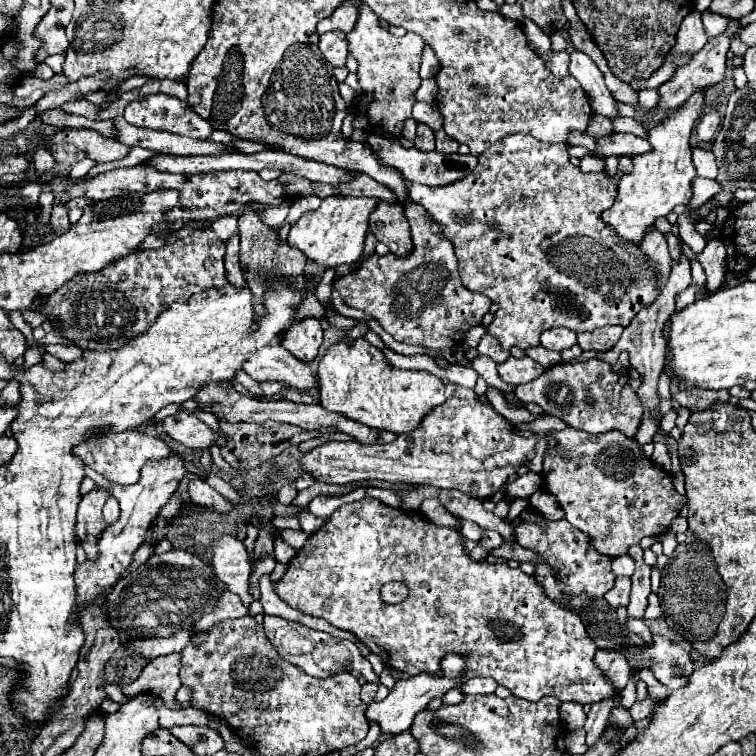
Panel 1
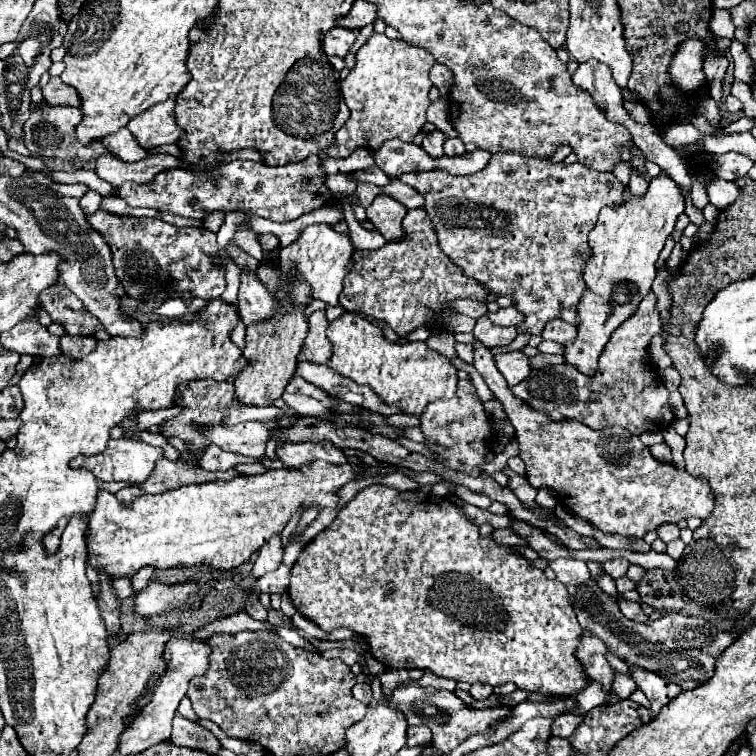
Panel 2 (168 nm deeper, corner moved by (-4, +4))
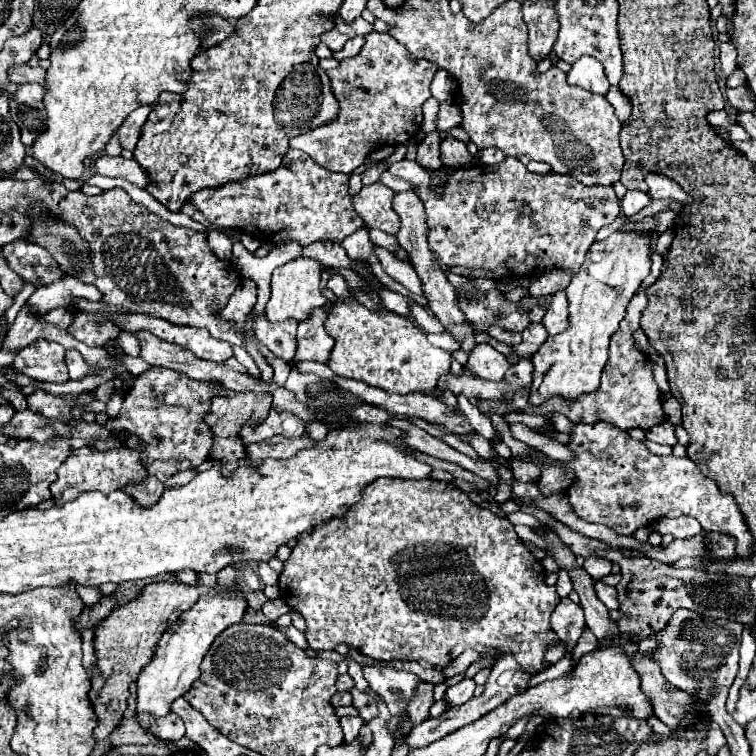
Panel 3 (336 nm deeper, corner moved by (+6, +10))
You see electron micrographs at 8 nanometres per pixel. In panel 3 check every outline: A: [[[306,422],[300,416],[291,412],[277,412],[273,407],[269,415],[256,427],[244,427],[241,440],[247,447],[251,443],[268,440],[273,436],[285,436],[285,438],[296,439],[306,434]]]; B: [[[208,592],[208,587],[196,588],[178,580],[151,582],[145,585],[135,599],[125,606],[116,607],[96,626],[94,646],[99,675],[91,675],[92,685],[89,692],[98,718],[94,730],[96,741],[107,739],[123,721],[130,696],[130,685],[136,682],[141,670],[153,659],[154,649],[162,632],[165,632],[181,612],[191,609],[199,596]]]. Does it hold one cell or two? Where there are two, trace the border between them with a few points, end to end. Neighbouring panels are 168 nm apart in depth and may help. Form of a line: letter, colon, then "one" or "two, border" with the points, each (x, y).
A: one
B: one

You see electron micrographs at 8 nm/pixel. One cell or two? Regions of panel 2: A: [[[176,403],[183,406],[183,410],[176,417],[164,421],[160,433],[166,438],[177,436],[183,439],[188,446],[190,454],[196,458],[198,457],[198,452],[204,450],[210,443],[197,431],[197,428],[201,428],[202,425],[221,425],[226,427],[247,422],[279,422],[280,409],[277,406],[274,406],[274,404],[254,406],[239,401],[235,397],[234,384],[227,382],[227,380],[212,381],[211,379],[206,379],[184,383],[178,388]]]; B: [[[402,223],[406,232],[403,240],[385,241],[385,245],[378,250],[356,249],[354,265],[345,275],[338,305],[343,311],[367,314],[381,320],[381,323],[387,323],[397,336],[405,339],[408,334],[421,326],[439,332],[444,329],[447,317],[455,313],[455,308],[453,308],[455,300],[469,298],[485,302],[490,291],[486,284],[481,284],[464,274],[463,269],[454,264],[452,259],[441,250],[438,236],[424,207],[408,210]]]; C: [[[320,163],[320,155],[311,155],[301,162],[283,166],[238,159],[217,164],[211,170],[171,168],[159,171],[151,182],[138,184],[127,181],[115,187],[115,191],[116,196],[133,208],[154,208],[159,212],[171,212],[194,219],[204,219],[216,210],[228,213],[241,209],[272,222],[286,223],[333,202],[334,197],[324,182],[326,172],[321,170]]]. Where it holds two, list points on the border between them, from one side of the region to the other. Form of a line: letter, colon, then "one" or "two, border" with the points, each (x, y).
A: one
B: one
C: one

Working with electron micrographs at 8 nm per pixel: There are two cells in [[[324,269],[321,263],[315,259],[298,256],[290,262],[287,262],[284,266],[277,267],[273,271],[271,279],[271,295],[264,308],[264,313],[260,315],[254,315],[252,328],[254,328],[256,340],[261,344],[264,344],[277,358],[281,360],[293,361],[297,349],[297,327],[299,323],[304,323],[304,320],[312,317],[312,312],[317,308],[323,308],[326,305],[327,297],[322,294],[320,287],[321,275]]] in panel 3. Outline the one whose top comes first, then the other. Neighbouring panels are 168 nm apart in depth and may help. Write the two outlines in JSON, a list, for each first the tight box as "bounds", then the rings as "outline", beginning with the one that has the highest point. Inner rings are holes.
[{"bounds":[264,256,327,323],"outline":[[[298,256],[290,262],[287,262],[284,266],[277,267],[273,271],[271,279],[271,295],[267,304],[264,308],[264,313],[266,320],[270,323],[284,323],[284,321],[293,320],[294,323],[304,323],[304,320],[310,319],[312,317],[312,312],[317,308],[323,308],[326,305],[327,297],[322,294],[322,289],[320,287],[321,275],[324,269],[321,263],[315,259]]]},{"bounds":[252,313,298,361],"outline":[[[265,313],[254,315],[252,328],[256,340],[264,344],[277,358],[293,361],[297,349],[298,324],[293,320],[284,323],[270,323],[266,320]]]}]

